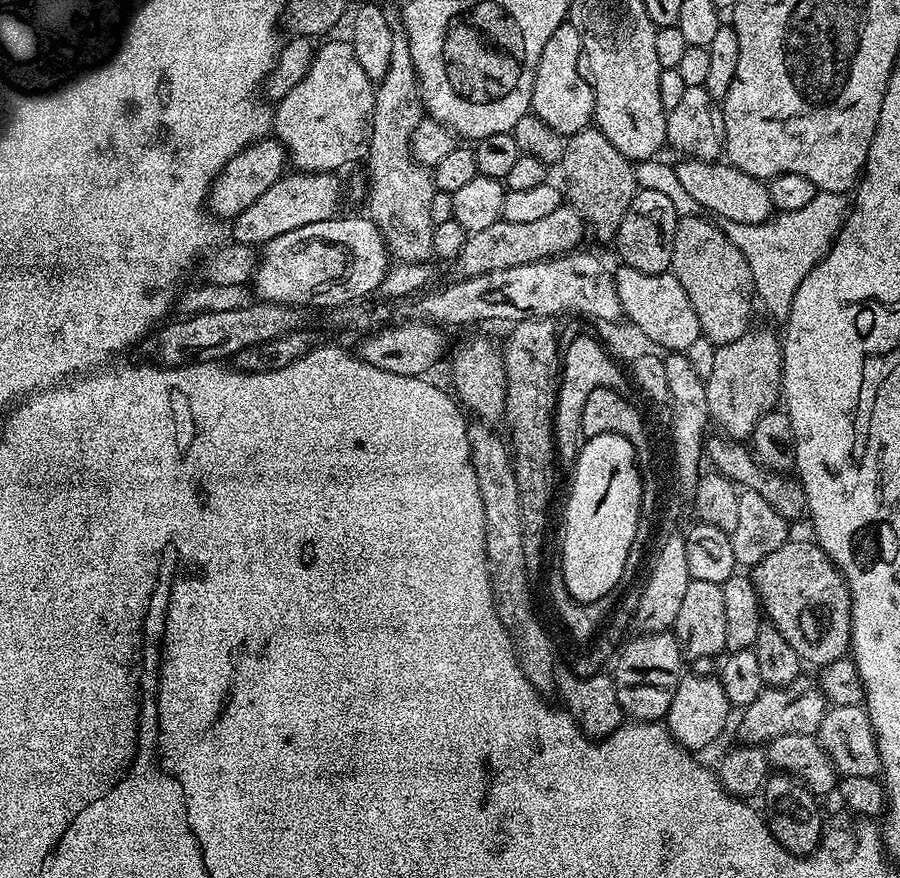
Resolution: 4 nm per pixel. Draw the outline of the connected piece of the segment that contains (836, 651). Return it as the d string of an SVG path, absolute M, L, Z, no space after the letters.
M789 539L773 554L768 554L762 562L753 565L750 575L769 623L783 634L803 663L821 668L843 659L849 653L852 637L852 595L844 573L825 554L819 543L809 540Z

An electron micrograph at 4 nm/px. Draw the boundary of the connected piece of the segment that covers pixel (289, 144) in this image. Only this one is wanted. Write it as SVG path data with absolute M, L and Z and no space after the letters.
M332 40L324 45L321 43L306 78L302 78L302 82L298 82L277 103L273 113L273 133L284 145L287 157L297 171L335 173L352 162L361 161L367 155L373 134L375 101L375 83L358 63L351 43L346 40Z

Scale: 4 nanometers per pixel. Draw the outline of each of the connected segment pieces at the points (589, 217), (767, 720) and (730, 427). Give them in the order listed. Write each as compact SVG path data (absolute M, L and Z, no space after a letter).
M589 126L580 132L574 133L564 141L564 153L558 165L559 171L564 171L564 184L562 183L562 192L566 197L567 203L579 212L580 217L584 219L585 225L600 240L615 241L616 231L618 230L630 202L635 198L638 191L636 184L636 172L633 161L625 158L610 143L610 138L602 134L599 128Z
M808 674L801 676L794 682L779 686L765 686L743 709L744 721L740 724L741 741L744 744L757 746L767 745L769 740L782 738L784 734L806 734L807 736L819 733L820 723L826 711L826 697L819 683L812 680Z
M768 328L749 330L729 344L721 344L714 354L714 367L705 379L706 402L711 423L729 440L749 439L766 412L781 403L784 386L784 349L779 335Z

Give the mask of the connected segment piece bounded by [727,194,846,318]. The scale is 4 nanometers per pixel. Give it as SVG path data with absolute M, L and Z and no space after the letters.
M818 194L807 206L802 206L802 210L773 215L765 224L734 224L727 229L728 237L734 242L734 246L738 246L738 250L742 250L750 266L759 303L764 303L774 315L780 318L787 317L788 311L792 309L798 286L804 284L806 274L810 274L810 270L816 268L821 255L828 251L830 238L835 237L837 231L844 227L844 200L845 197L840 194Z

